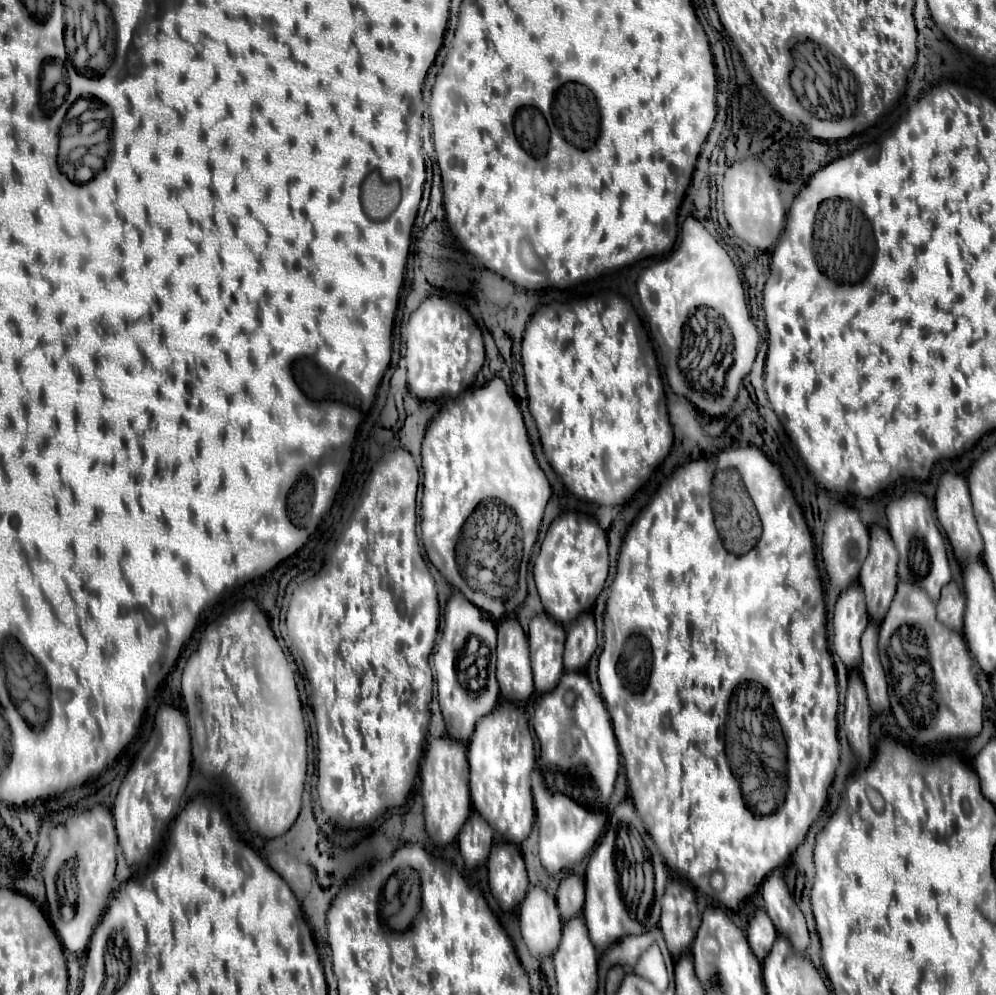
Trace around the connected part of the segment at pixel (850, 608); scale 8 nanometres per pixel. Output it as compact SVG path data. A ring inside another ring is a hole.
M858 583L850 585L836 601L834 609L834 653L842 659L846 669L858 669L860 657L860 637L868 625L868 613L864 603L864 593Z

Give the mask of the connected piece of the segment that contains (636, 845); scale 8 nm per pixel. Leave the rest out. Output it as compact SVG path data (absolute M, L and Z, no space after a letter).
M630 801L622 803L616 809L614 819L610 821L600 845L594 849L584 875L584 921L598 953L604 953L612 943L620 941L624 935L642 933L656 927L666 879L668 869L650 835L638 821L634 805Z

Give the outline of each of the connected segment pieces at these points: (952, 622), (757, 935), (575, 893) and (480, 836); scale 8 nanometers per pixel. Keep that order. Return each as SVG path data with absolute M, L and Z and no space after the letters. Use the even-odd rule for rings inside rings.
M952 581L942 589L942 597L938 601L938 619L956 633L962 633L962 617L964 617L964 593Z
M762 909L754 911L750 917L750 925L748 925L748 943L754 951L754 955L758 957L758 961L766 959L776 937L778 937L778 933L776 933L770 917L766 917L766 913Z
M570 873L568 877L562 879L558 895L556 895L562 921L582 915L582 901L584 901L584 881Z
M472 811L464 829L458 835L458 847L460 855L464 857L466 869L476 869L478 865L486 863L486 857L490 855L492 849L492 829L490 825L476 813Z

